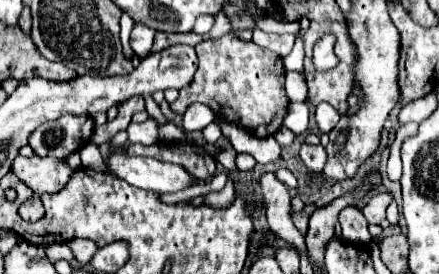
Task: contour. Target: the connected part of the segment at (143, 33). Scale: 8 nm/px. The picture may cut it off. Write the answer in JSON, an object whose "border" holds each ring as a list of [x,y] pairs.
{"border":[[[134,23],[132,33],[130,33],[130,47],[134,49],[136,55],[146,55],[154,43],[154,29],[142,25],[142,23]]]}

